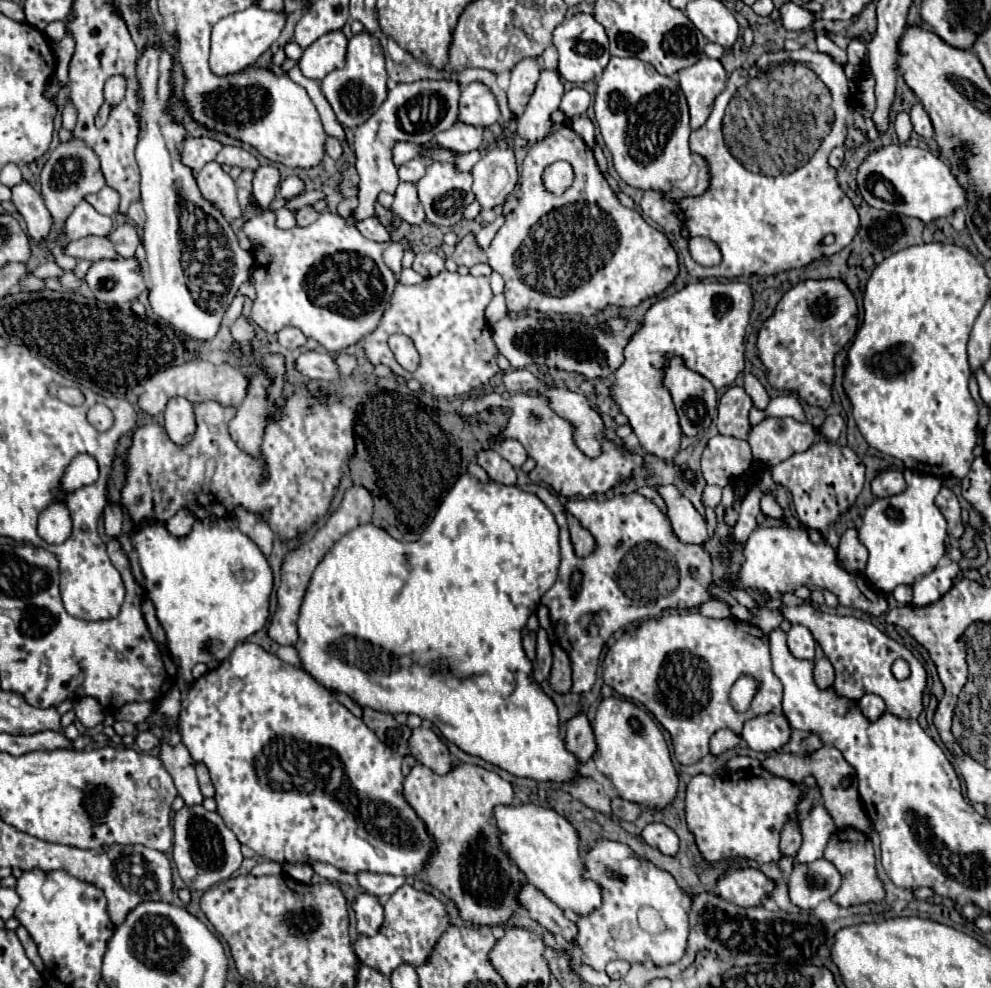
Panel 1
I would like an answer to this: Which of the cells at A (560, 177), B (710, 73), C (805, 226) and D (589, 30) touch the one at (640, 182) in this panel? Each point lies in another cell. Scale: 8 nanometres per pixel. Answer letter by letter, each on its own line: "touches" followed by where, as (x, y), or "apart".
A: apart
B: touches (686, 102)
C: touches (687, 195)
D: touches (604, 67)

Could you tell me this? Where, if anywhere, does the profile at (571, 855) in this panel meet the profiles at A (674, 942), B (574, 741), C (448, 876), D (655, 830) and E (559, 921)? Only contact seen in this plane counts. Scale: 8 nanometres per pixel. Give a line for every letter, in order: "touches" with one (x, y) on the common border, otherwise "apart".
A: touches (593, 881)
B: apart
C: touches (500, 841)
D: apart
E: touches (546, 895)

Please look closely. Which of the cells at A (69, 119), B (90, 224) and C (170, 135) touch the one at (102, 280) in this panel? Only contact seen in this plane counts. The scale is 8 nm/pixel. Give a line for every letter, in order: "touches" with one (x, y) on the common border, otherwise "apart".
A: apart
B: apart
C: touches (146, 282)

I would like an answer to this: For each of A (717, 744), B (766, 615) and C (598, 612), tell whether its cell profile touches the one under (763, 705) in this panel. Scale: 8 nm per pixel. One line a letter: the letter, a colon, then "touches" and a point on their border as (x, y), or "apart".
A: touches (720, 729)
B: touches (759, 628)
C: touches (670, 610)

